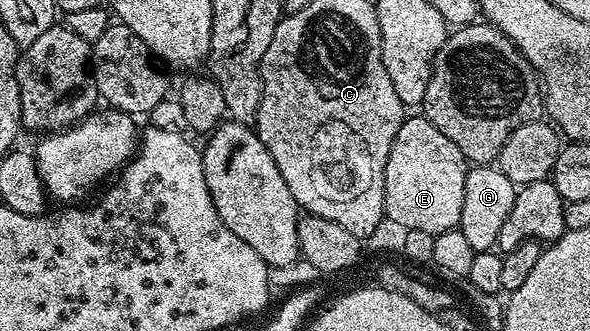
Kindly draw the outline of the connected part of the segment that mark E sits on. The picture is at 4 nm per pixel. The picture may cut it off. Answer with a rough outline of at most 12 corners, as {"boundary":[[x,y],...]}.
{"boundary":[[427,116],[402,122],[384,214],[431,236],[457,227],[470,164]]}

